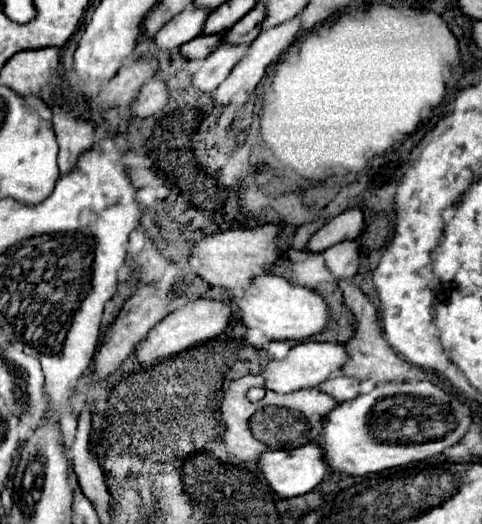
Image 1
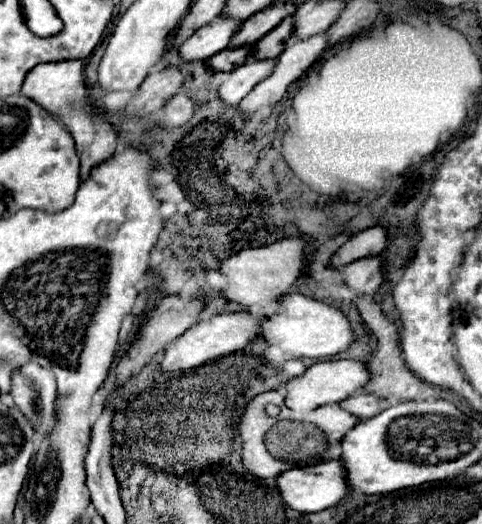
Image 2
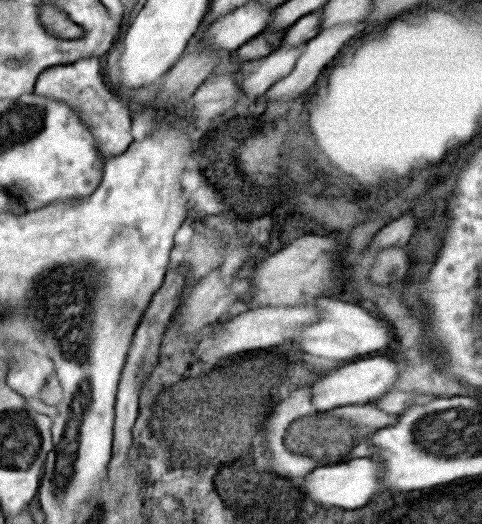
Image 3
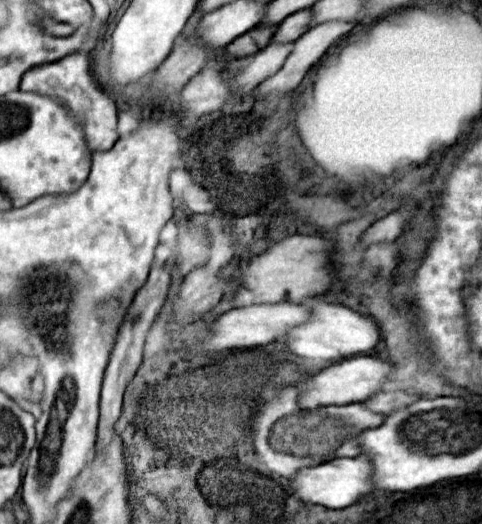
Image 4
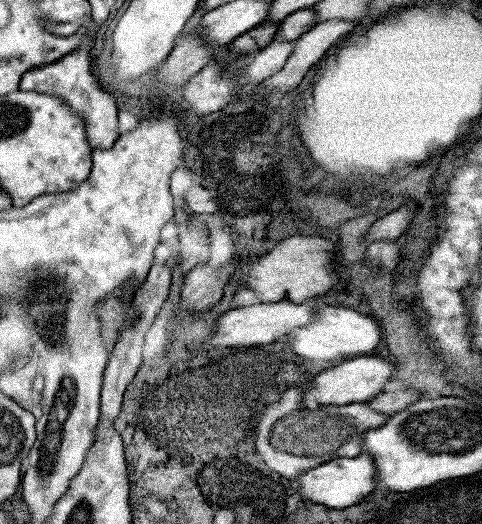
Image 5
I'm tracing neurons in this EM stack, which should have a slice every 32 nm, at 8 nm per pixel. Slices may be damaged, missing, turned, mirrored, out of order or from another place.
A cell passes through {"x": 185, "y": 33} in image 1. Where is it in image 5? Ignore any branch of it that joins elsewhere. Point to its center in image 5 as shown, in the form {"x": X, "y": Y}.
{"x": 224, "y": 24}

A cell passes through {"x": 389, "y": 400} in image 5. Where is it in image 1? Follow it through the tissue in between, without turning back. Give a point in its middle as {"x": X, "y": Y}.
{"x": 344, "y": 388}

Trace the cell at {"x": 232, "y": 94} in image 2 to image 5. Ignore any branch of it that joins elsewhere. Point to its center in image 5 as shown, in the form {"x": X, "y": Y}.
{"x": 268, "y": 62}

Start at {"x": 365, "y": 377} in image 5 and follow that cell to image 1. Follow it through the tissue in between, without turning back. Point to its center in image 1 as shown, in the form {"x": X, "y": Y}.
{"x": 309, "y": 364}

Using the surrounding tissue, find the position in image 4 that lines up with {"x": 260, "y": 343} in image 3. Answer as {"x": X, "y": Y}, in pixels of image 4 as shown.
{"x": 244, "y": 342}

